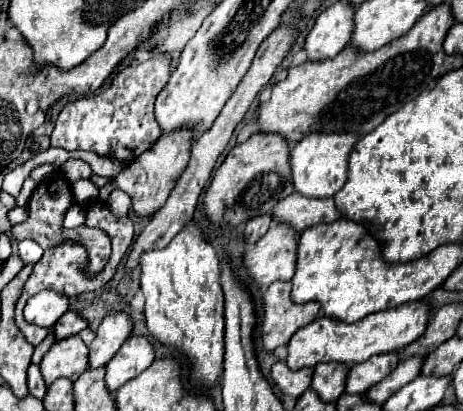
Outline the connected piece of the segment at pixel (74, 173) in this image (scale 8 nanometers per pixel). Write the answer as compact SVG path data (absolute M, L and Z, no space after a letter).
M69 159L61 165L61 175L73 185L79 179L89 179L93 173L91 173L89 163L85 163L81 159Z

